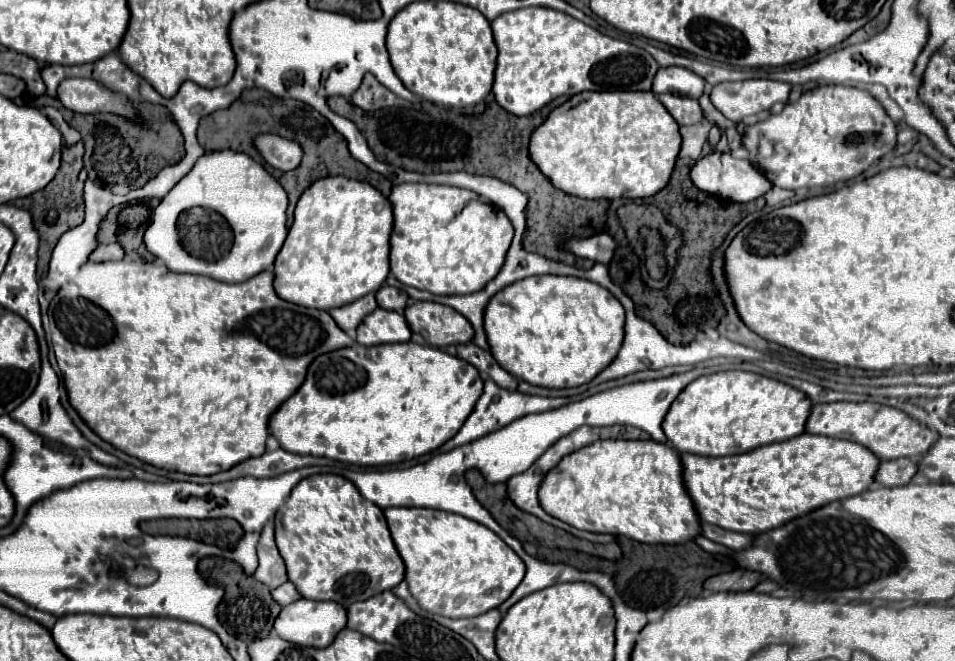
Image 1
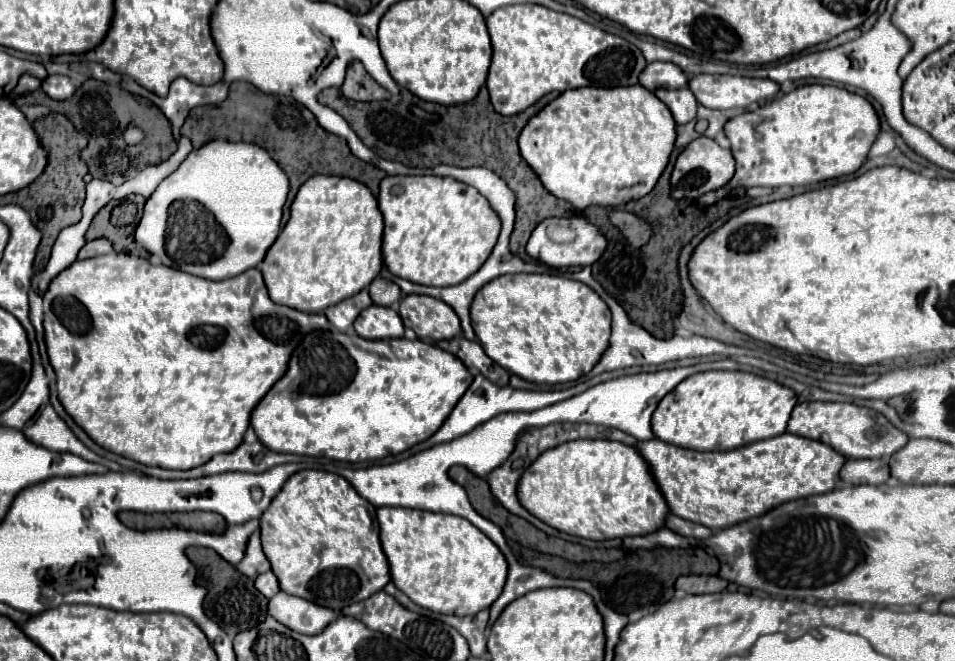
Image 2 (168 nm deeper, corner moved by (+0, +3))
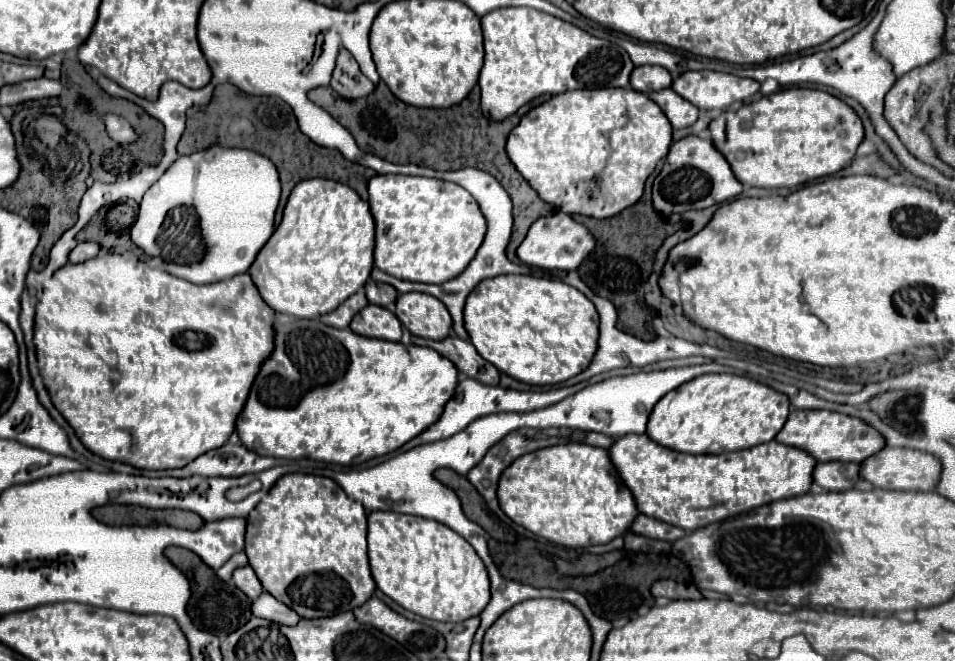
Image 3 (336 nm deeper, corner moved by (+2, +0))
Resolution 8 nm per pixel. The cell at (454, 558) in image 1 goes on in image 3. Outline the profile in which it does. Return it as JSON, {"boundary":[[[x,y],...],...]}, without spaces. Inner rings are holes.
{"boundary":[[[373,511],[369,513],[369,565],[371,575],[377,583],[377,587],[391,597],[395,603],[405,607],[407,611],[413,611],[425,619],[433,621],[465,621],[469,617],[477,617],[485,605],[489,603],[489,577],[483,561],[475,553],[475,549],[459,537],[455,531],[447,529],[445,525],[415,517],[415,515],[399,515],[393,511]]]}

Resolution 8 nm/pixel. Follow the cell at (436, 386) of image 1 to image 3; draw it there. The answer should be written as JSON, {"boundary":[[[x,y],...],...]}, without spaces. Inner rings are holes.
{"boundary":[[[317,319],[275,323],[273,329],[275,347],[261,363],[245,407],[235,423],[241,443],[259,455],[283,459],[307,457],[337,465],[359,465],[399,449],[431,427],[457,387],[455,365],[427,347],[359,337],[357,333],[351,333],[351,329],[335,329]]]}

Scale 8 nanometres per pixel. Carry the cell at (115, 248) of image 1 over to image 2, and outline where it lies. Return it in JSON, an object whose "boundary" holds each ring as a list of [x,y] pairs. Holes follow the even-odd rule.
{"boundary":[[[99,238],[99,240],[93,240],[93,242],[87,242],[81,252],[79,252],[79,258],[93,258],[93,256],[99,256],[99,254],[109,254],[113,250],[113,244],[105,238]]]}

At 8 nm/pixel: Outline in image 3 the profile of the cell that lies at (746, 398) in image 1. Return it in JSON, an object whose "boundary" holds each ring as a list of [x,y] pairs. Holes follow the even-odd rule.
{"boundary":[[[703,375],[667,393],[655,405],[647,435],[659,445],[691,455],[711,455],[755,447],[775,439],[789,415],[789,399],[749,377]]]}

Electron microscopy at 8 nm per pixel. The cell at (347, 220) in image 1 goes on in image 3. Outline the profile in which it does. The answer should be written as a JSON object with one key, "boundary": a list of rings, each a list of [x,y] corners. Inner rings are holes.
{"boundary":[[[321,177],[303,179],[293,187],[283,221],[259,251],[249,275],[273,311],[319,317],[365,285],[373,269],[373,237],[369,205],[349,185]]]}

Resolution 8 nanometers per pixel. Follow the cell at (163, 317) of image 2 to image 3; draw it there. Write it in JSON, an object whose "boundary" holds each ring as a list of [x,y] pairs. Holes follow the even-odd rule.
{"boundary":[[[97,255],[83,263],[67,263],[59,269],[45,285],[41,309],[35,315],[35,351],[37,351],[37,369],[43,377],[47,393],[55,409],[65,417],[65,421],[75,429],[81,443],[95,455],[101,455],[109,461],[123,461],[139,469],[175,469],[191,463],[205,451],[221,447],[229,435],[235,431],[235,419],[243,409],[251,383],[257,375],[257,369],[267,355],[273,351],[273,311],[267,307],[255,289],[249,273],[237,275],[233,279],[195,285],[185,279],[173,277],[167,271],[153,269],[139,259],[127,259],[123,255]]]}

